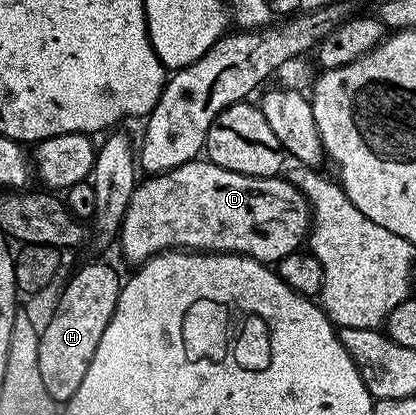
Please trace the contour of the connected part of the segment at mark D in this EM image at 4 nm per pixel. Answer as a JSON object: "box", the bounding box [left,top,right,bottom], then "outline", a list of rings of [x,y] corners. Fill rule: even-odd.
{"box":[118,159,310,263],"outline":[[[197,159],[182,163],[182,167],[174,167],[165,173],[154,173],[145,176],[137,184],[134,195],[130,199],[130,207],[126,207],[124,222],[118,234],[118,246],[124,252],[124,257],[128,261],[143,263],[155,257],[157,253],[167,253],[169,251],[213,251],[215,253],[240,253],[244,257],[253,257],[255,261],[265,263],[279,263],[283,257],[297,252],[305,244],[310,232],[310,210],[308,200],[304,197],[303,191],[292,185],[283,176],[275,177],[255,177],[254,175],[242,175],[238,171],[230,171],[226,167],[218,167],[213,161],[207,159]]]}

